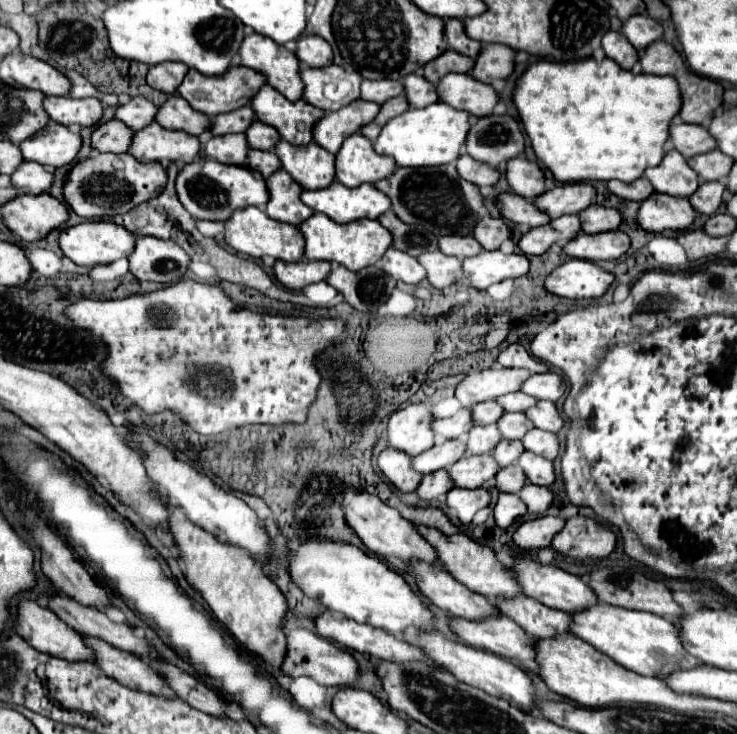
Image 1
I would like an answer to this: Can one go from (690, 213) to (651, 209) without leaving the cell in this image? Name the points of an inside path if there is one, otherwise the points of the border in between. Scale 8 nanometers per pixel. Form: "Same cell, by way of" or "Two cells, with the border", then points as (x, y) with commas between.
Same cell, by way of (670, 218)

